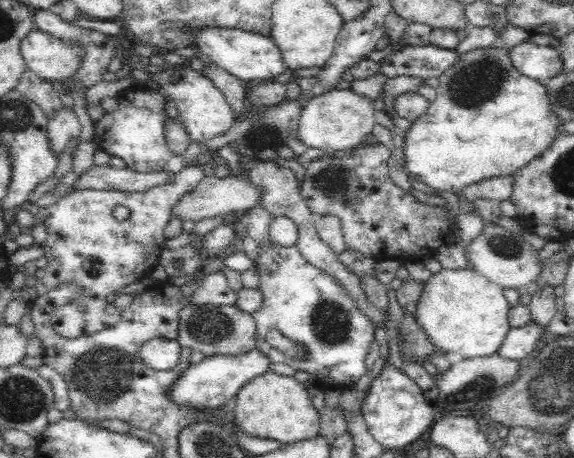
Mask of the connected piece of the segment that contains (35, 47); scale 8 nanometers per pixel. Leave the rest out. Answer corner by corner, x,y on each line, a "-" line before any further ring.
34,28
20,41
20,52
28,71
44,80
58,81
62,84
76,74
77,66
83,57
83,44
62,42
51,34

